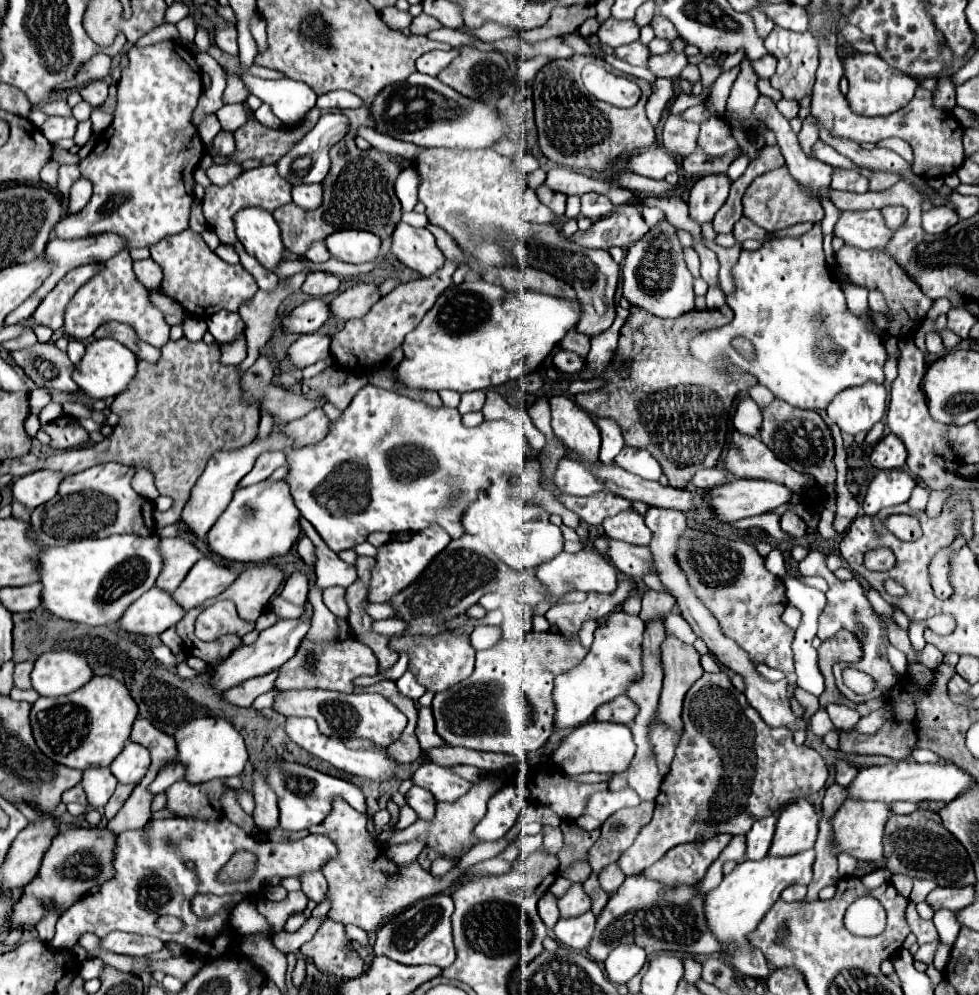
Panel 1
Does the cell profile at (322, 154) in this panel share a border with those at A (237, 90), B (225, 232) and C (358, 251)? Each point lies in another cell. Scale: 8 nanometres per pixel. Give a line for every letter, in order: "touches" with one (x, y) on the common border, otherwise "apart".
A: apart
B: touches (283, 177)
C: apart

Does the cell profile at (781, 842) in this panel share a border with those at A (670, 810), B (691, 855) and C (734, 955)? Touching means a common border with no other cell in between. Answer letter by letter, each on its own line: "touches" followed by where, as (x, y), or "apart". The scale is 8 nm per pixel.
A: touches (793, 801)
B: apart
C: touches (790, 854)

